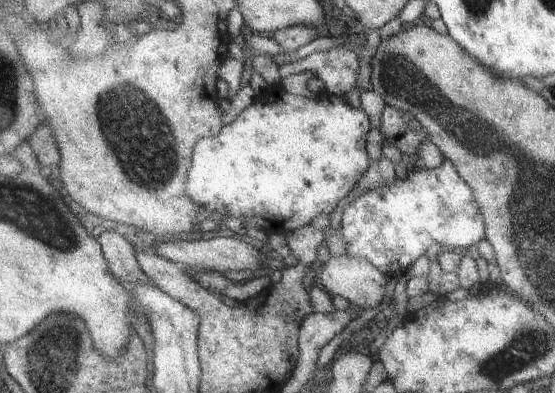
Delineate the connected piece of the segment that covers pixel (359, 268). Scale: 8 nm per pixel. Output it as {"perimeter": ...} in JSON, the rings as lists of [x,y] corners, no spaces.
{"perimeter":[[[347,254],[341,257],[332,256],[332,258],[319,269],[318,274],[323,288],[326,288],[331,295],[340,295],[345,298],[353,308],[358,309],[369,309],[369,307],[381,305],[383,299],[390,294],[390,286],[393,282],[384,272],[379,271],[367,258],[349,256]]]}

